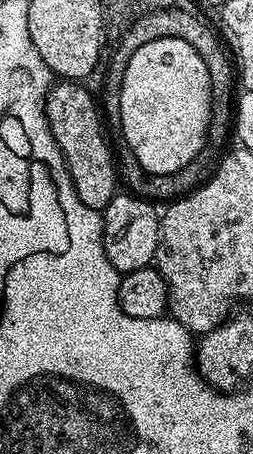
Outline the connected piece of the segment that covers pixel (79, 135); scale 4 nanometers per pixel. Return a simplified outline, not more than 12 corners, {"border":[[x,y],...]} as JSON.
{"border":[[80,82],[53,83],[44,113],[74,190],[102,210],[118,164]]}

